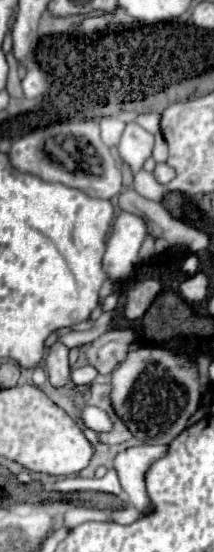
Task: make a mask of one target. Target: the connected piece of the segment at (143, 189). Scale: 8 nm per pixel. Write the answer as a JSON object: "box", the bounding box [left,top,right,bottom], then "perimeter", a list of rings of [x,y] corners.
{"box":[134,170,166,202],"perimeter":[[[140,170],[134,174],[134,190],[140,196],[144,196],[148,200],[156,200],[156,202],[160,202],[164,198],[164,192],[166,192],[164,186],[156,182],[154,174],[150,174],[146,170]]]}

